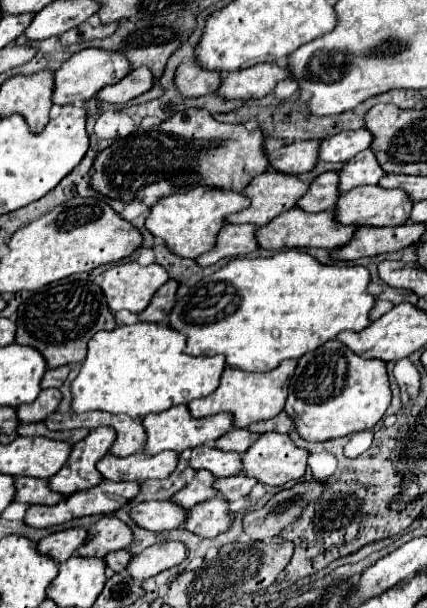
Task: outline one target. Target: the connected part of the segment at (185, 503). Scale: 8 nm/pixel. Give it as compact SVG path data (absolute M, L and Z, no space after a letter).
M197 471L195 479L185 489L175 493L175 501L183 509L191 509L195 507L195 503L213 499L215 495L219 495L219 491L215 491L213 487L213 481L215 481L215 475L209 475L209 471Z

